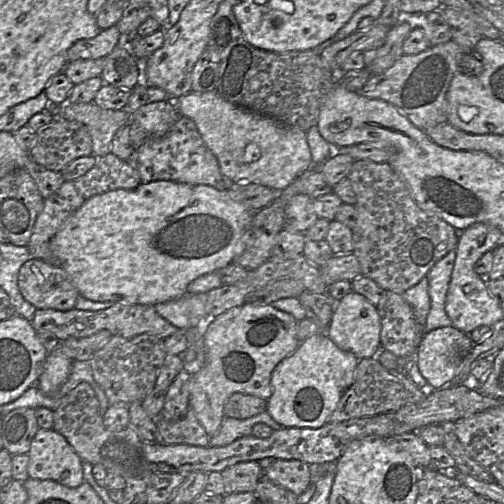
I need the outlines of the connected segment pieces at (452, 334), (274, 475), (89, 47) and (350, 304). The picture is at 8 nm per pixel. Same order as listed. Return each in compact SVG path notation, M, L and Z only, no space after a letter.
M454 327L425 333L417 349L422 376L435 389L442 388L462 370L464 358L474 345L469 335Z
M276 459L264 470L264 475L275 485L282 486L297 496L311 484L309 464L295 459Z
M116 25L107 28L94 38L75 42L67 50L67 62L105 58L115 47L124 43L124 40Z
M349 292L336 302L326 333L340 349L353 353L358 359L376 359L378 351L381 350L379 313L374 305L356 292Z

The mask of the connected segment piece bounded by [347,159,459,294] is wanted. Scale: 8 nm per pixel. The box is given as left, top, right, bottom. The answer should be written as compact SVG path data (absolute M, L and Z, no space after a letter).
M354 161L347 177L356 193L357 220L352 228L353 251L361 273L384 291L403 294L427 277L430 269L455 250L458 231L418 207L406 183L388 162Z

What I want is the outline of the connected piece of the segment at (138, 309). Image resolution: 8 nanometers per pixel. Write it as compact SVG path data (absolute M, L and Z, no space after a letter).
M115 303L112 307L101 311L85 311L75 308L68 311L54 309L36 309L31 320L35 331L47 331L53 333L60 341L68 338L89 337L101 330L109 331L113 336L133 338L140 334L152 334L160 339L165 339L180 331L165 319L163 319L151 305L120 304Z

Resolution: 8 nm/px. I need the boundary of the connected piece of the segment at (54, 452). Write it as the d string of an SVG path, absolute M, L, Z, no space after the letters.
M40 428L27 454L30 478L54 480L70 488L83 484L83 461L57 431Z

